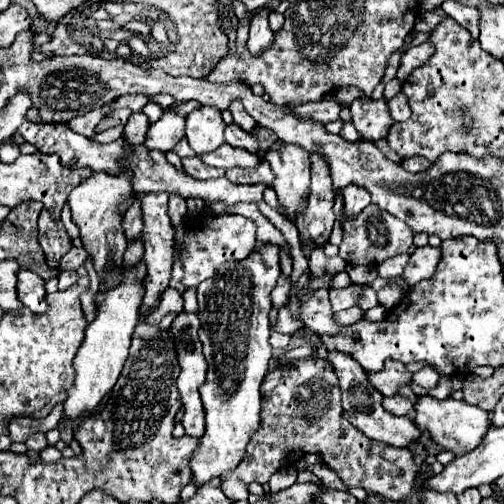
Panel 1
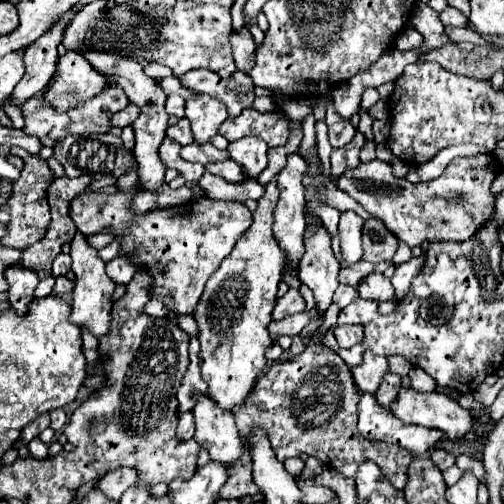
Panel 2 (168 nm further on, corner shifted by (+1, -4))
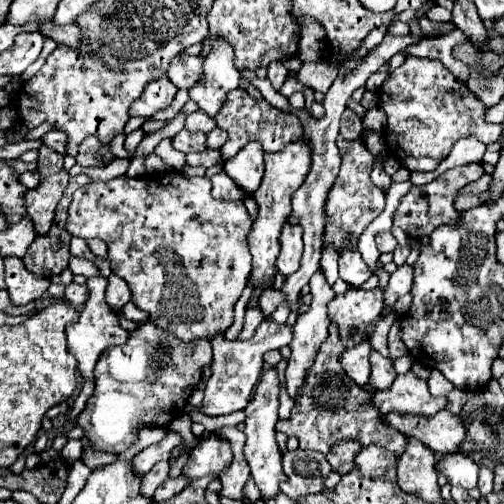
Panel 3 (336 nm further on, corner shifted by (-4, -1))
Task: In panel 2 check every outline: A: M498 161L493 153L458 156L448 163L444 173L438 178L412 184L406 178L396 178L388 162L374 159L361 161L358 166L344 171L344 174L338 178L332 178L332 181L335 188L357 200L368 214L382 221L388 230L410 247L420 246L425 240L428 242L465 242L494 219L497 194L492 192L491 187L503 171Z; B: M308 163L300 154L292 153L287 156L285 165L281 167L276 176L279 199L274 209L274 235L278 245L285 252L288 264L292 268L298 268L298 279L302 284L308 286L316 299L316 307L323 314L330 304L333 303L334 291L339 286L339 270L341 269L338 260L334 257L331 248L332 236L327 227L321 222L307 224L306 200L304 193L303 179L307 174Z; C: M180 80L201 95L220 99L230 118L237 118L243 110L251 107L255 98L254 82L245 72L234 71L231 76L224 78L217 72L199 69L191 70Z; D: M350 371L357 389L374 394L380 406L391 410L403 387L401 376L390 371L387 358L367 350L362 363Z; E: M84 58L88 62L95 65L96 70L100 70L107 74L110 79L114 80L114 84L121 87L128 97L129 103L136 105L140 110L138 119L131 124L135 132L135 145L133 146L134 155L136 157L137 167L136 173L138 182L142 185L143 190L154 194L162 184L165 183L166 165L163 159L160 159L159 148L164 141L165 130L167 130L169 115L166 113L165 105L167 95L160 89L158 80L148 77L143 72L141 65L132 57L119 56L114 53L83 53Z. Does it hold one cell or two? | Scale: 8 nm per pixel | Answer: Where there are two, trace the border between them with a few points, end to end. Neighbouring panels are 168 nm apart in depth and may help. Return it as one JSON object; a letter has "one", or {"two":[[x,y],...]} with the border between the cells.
{"A":"one","B":{"two":[[307,224],[304,229],[304,251],[296,267]]},"C":"one","D":{"two":[[389,370],[379,383],[375,395]]},"E":"one"}

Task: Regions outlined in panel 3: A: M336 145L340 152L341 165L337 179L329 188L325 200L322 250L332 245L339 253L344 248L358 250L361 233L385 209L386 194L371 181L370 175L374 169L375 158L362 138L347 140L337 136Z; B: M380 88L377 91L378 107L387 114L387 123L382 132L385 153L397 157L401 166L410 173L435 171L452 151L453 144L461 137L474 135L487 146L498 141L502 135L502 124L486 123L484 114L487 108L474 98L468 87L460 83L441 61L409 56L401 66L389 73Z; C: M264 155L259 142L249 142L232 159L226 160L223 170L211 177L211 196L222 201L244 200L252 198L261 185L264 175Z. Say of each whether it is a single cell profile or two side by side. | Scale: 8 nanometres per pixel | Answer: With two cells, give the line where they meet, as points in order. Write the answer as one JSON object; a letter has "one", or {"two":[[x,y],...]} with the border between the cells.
{"A":"one","B":"one","C":{"two":[[222,171],[242,190],[245,196]]}}

